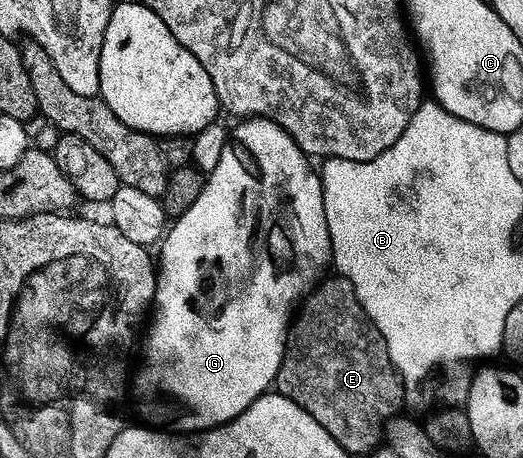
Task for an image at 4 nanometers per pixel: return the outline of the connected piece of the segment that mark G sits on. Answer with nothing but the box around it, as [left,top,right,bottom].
[138,116,332,430]

